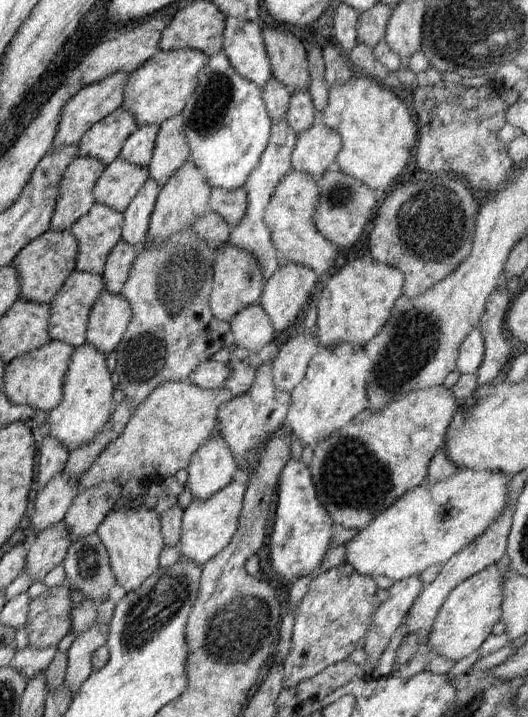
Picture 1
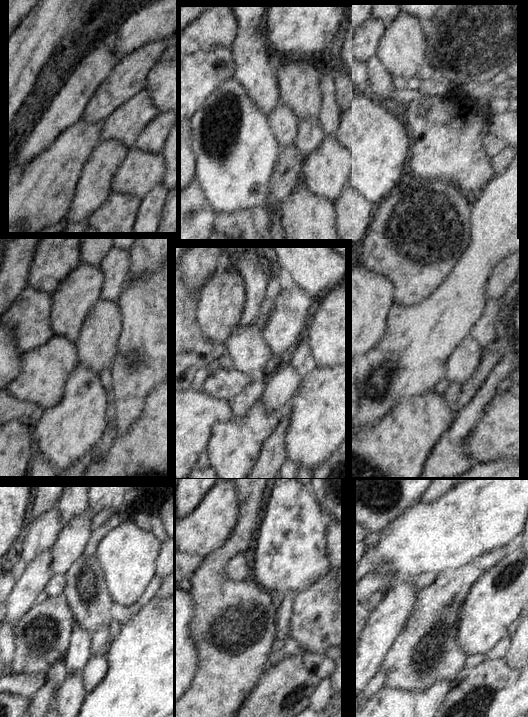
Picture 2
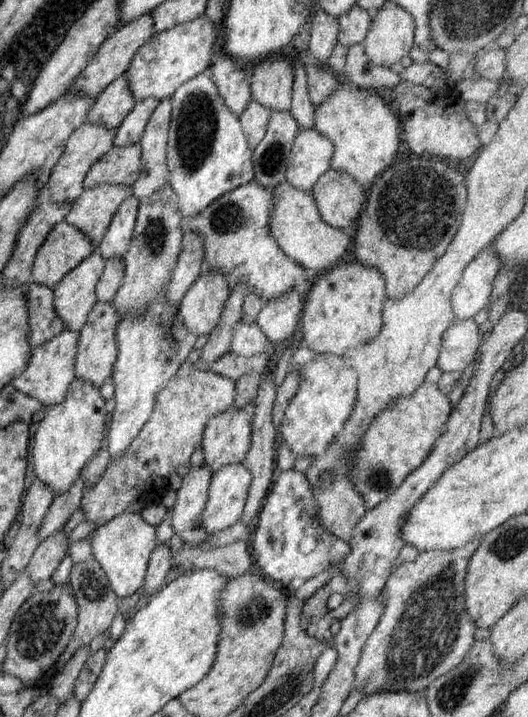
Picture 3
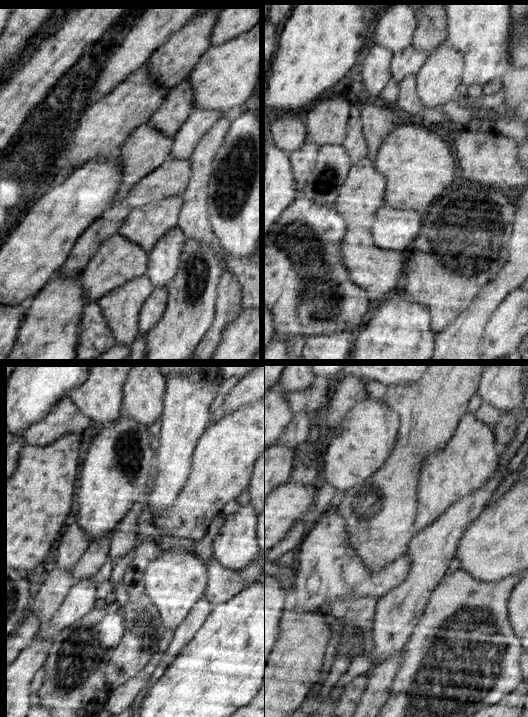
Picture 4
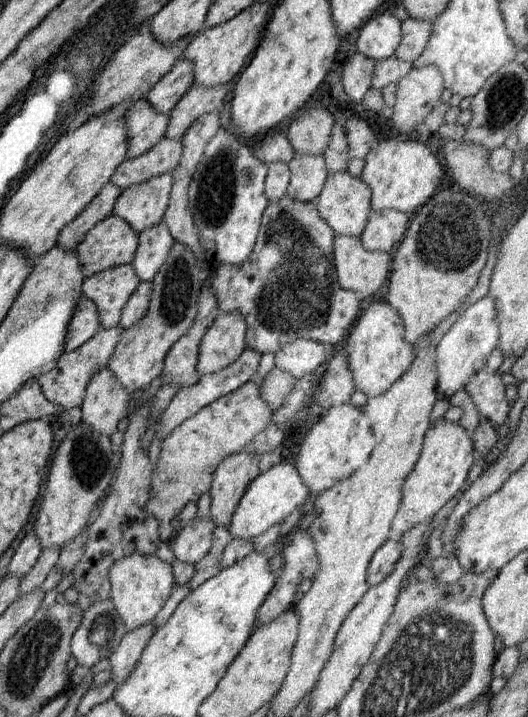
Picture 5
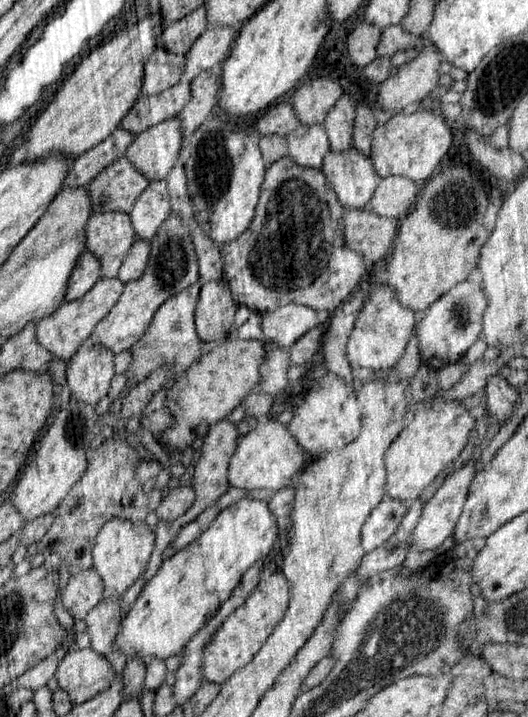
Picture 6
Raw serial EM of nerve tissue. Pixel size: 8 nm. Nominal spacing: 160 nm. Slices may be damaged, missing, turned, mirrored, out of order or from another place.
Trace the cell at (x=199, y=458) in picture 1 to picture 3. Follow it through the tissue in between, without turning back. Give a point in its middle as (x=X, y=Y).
(x=192, y=499)

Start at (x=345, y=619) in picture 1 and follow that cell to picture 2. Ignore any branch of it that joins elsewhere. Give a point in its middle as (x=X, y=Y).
(x=320, y=620)

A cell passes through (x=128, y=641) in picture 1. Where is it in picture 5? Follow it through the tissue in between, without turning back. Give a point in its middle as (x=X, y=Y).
(x=181, y=665)

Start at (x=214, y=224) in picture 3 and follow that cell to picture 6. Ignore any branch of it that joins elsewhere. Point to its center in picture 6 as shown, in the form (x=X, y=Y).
(x=296, y=251)

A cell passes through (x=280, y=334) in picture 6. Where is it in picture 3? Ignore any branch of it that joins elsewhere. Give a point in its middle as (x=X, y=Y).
(x=279, y=319)

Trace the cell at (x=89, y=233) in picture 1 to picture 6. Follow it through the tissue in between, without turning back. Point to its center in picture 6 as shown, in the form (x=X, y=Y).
(x=155, y=152)

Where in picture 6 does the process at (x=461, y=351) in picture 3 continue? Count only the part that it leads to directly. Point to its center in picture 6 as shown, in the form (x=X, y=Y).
(x=501, y=396)

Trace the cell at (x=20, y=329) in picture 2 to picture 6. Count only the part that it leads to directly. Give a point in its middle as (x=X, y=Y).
(x=86, y=274)

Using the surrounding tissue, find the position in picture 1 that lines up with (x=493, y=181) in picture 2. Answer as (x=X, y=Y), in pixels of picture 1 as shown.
(x=504, y=176)

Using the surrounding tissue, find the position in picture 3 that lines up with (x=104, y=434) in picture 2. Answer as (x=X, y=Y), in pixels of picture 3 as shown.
(x=101, y=428)

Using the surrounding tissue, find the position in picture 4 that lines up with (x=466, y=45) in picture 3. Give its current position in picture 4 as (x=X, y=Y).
(x=516, y=70)

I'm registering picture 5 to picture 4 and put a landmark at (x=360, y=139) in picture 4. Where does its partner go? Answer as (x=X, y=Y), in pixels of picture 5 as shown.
(x=337, y=135)

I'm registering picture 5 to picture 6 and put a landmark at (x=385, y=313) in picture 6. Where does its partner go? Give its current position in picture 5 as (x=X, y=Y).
(x=391, y=351)

